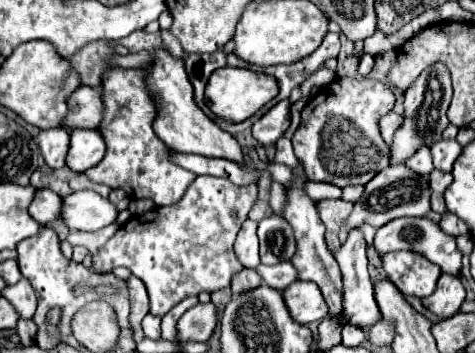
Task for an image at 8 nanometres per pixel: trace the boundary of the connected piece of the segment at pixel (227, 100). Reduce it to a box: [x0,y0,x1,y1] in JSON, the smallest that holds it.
[206,67,278,123]

